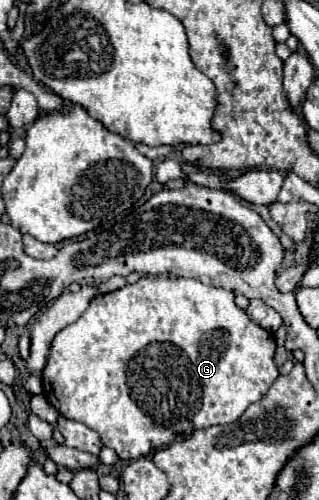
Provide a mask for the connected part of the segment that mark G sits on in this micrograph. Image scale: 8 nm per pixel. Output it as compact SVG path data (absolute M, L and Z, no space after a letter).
M143 276L135 284L125 284L123 288L109 292L109 294L97 294L89 308L79 316L77 322L65 326L51 342L47 366L43 370L43 396L53 404L55 396L55 410L71 420L77 420L91 430L95 430L101 438L101 442L107 448L113 448L121 460L137 460L141 456L147 456L155 452L161 446L169 446L177 436L191 434L197 428L209 428L215 424L231 424L235 422L249 404L261 400L269 386L279 376L279 370L273 362L275 354L275 336L267 330L263 330L259 324L255 324L245 310L237 308L233 302L235 294L225 288L203 284L195 278L179 278L179 276Z

